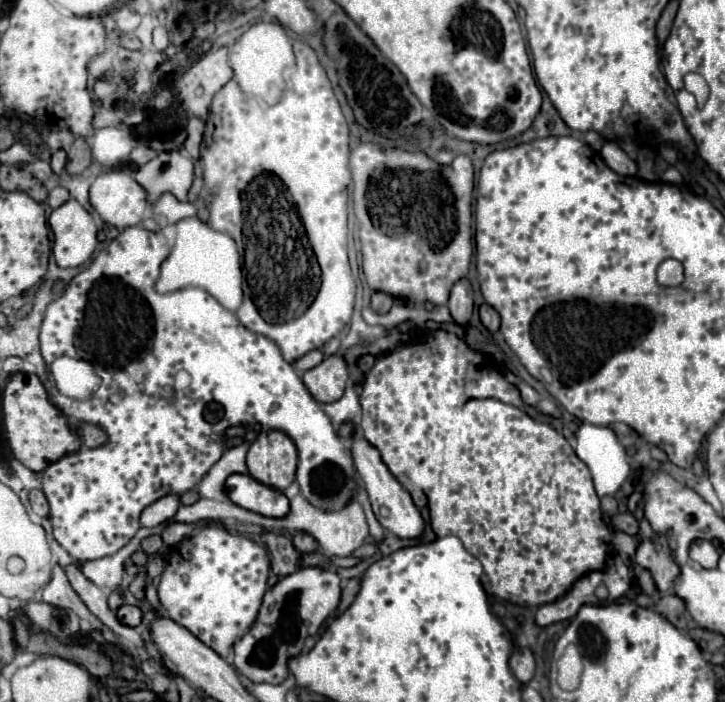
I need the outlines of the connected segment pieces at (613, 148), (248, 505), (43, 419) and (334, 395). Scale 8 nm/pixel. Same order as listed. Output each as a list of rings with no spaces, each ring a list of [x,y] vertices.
[[[605,143],[601,149],[601,155],[607,161],[607,165],[611,169],[615,169],[615,173],[619,173],[619,175],[635,175],[637,173],[635,161],[617,143]]]
[[[233,473],[225,481],[227,497],[249,511],[265,517],[285,517],[289,513],[289,499],[279,489],[271,489],[255,481],[247,473]]]
[[[13,373],[5,381],[3,429],[13,455],[31,471],[41,473],[49,463],[79,449],[81,439],[69,427],[65,415],[47,399],[47,391],[37,375]]]
[[[341,355],[327,357],[321,365],[305,371],[303,375],[307,391],[319,403],[333,403],[341,399],[347,379],[349,379],[349,369]]]

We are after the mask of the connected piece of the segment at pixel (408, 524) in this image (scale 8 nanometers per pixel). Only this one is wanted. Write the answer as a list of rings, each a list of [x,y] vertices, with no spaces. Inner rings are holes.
[[[351,439],[351,457],[353,457],[353,463],[363,479],[363,485],[369,493],[369,499],[371,499],[371,507],[373,507],[373,513],[377,517],[377,521],[391,533],[395,533],[397,537],[401,539],[415,539],[423,533],[423,519],[421,519],[421,513],[419,509],[415,507],[409,491],[391,475],[389,467],[383,463],[381,459],[381,453],[379,449],[375,449],[367,439]]]

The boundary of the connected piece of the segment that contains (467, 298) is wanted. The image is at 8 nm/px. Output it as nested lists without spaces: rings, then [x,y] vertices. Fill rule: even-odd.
[[[461,279],[455,283],[455,287],[451,289],[451,297],[447,303],[451,317],[457,325],[467,325],[471,321],[473,315],[473,289],[469,285],[467,279]]]

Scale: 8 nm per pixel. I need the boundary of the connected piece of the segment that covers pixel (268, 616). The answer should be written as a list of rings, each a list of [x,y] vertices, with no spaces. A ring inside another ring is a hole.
[[[305,567],[295,573],[283,577],[275,587],[271,587],[259,609],[255,625],[247,631],[247,635],[235,643],[235,667],[241,675],[255,683],[271,683],[279,685],[289,677],[287,661],[299,657],[307,641],[319,633],[321,623],[335,613],[341,599],[339,575],[321,569],[321,567]],[[269,605],[273,609],[269,611]]]

